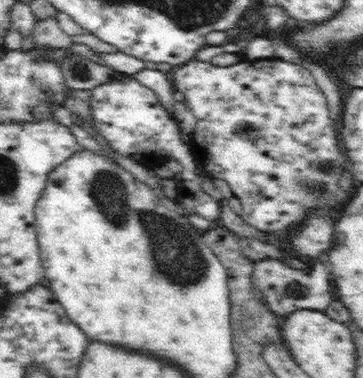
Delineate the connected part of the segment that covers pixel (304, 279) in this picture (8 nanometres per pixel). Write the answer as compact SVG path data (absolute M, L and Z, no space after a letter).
M267 257L253 260L251 283L262 292L262 299L268 309L282 319L296 308L323 310L334 299L332 278L326 267L315 266L296 269L280 258Z

